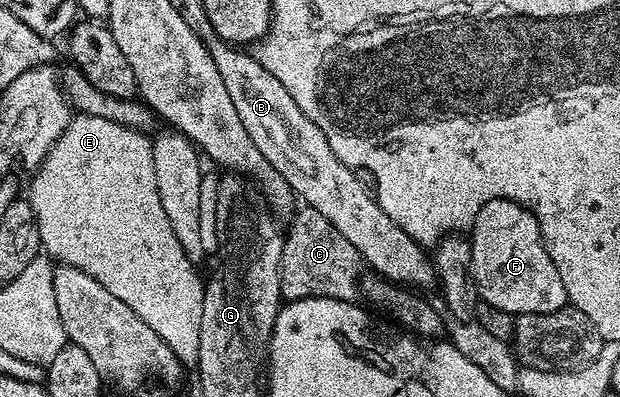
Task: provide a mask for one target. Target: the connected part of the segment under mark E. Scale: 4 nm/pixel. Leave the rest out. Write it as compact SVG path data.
M95 115L74 116L70 120L67 131L63 131L60 139L53 144L53 150L45 156L45 160L34 172L38 173L34 175L33 182L29 185L27 200L29 206L35 211L35 219L39 223L42 250L60 264L75 267L79 271L91 275L91 279L99 279L99 283L103 283L103 287L107 287L107 291L111 291L111 295L115 295L115 299L123 299L123 303L127 303L127 307L131 307L131 311L135 311L135 315L139 315L139 319L143 319L143 323L147 323L147 327L151 327L151 331L155 331L155 335L159 335L159 339L163 339L163 343L167 343L167 347L171 347L175 351L182 366L193 367L196 366L199 359L199 327L203 323L203 295L206 282L203 277L201 281L200 275L196 273L195 264L187 259L183 247L175 237L171 219L163 211L159 187L156 185L155 159L152 158L153 141L145 136L146 134L142 130L128 129L127 126L115 123L111 119L99 119Z

